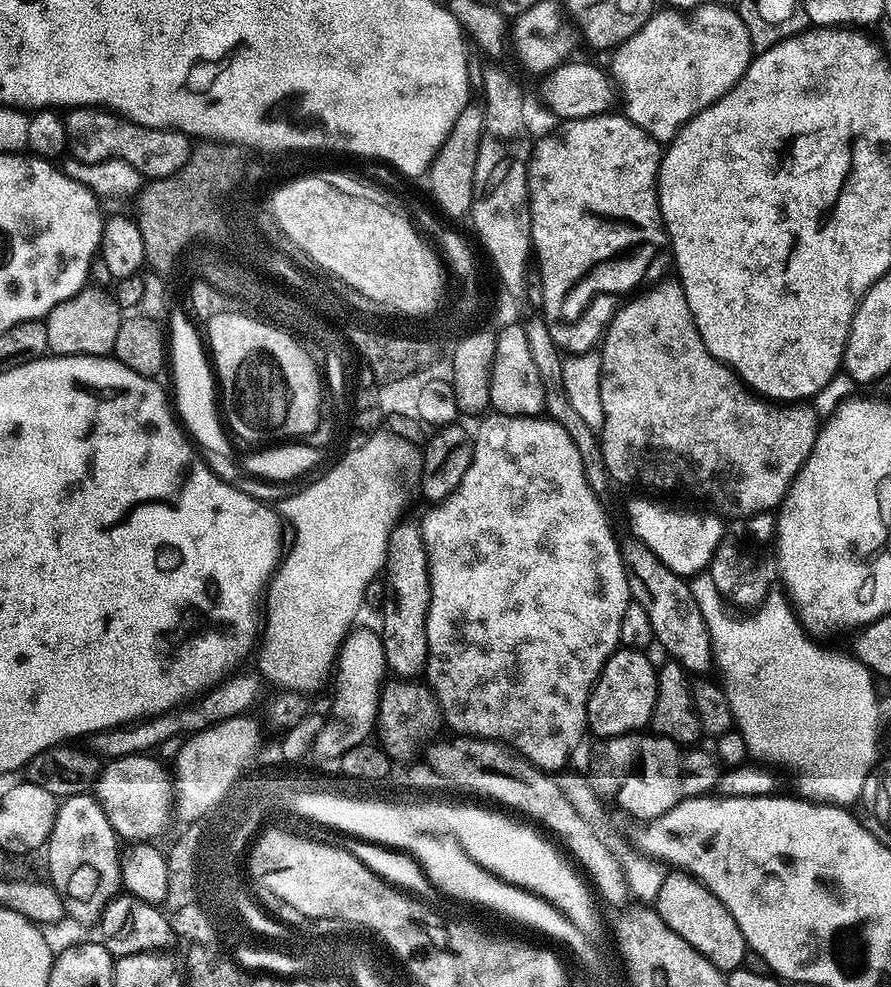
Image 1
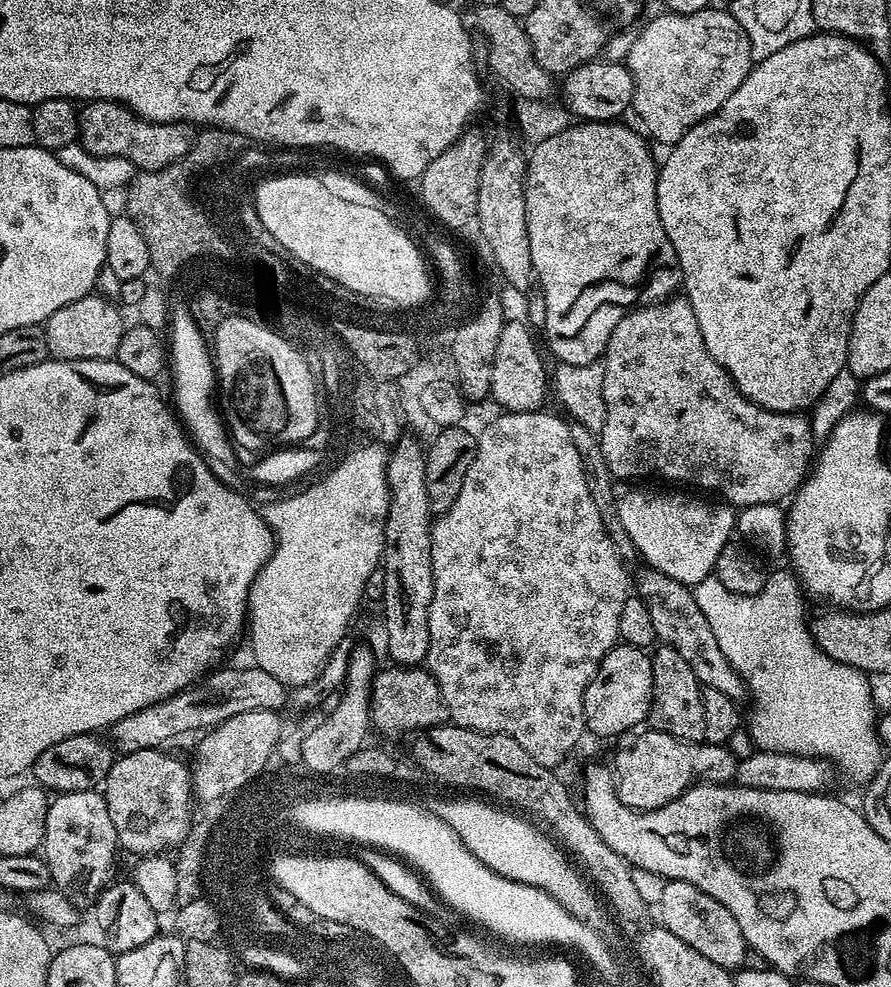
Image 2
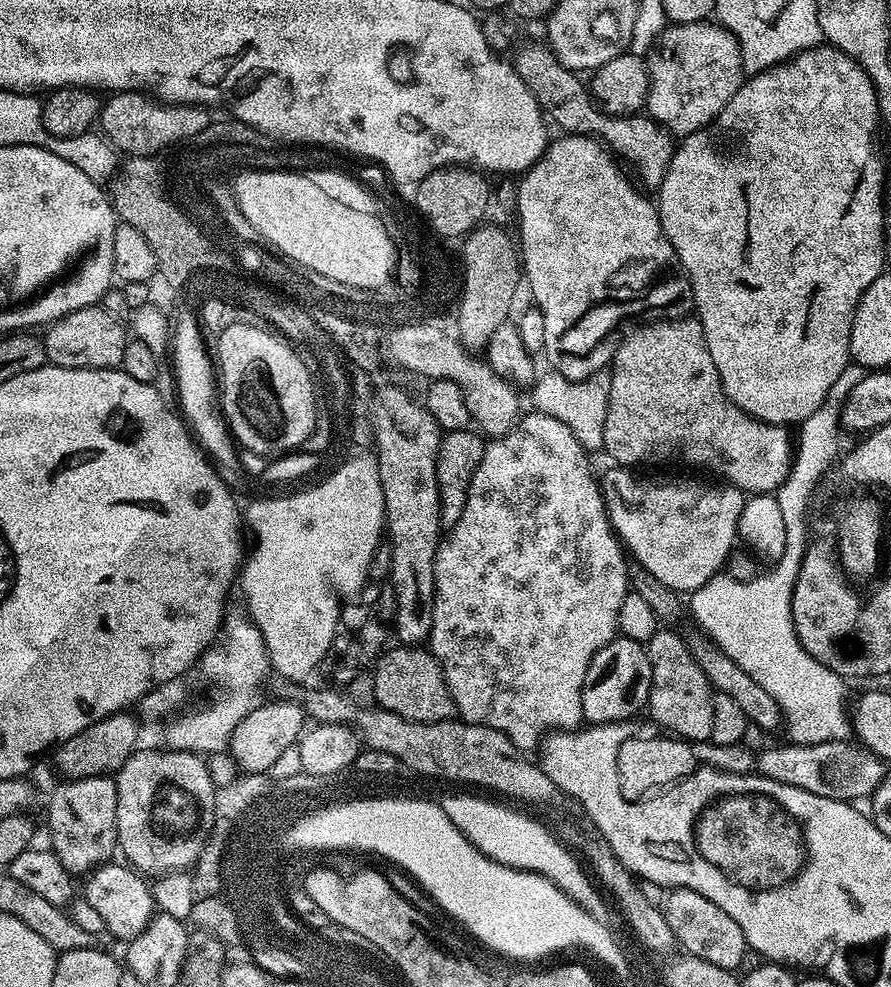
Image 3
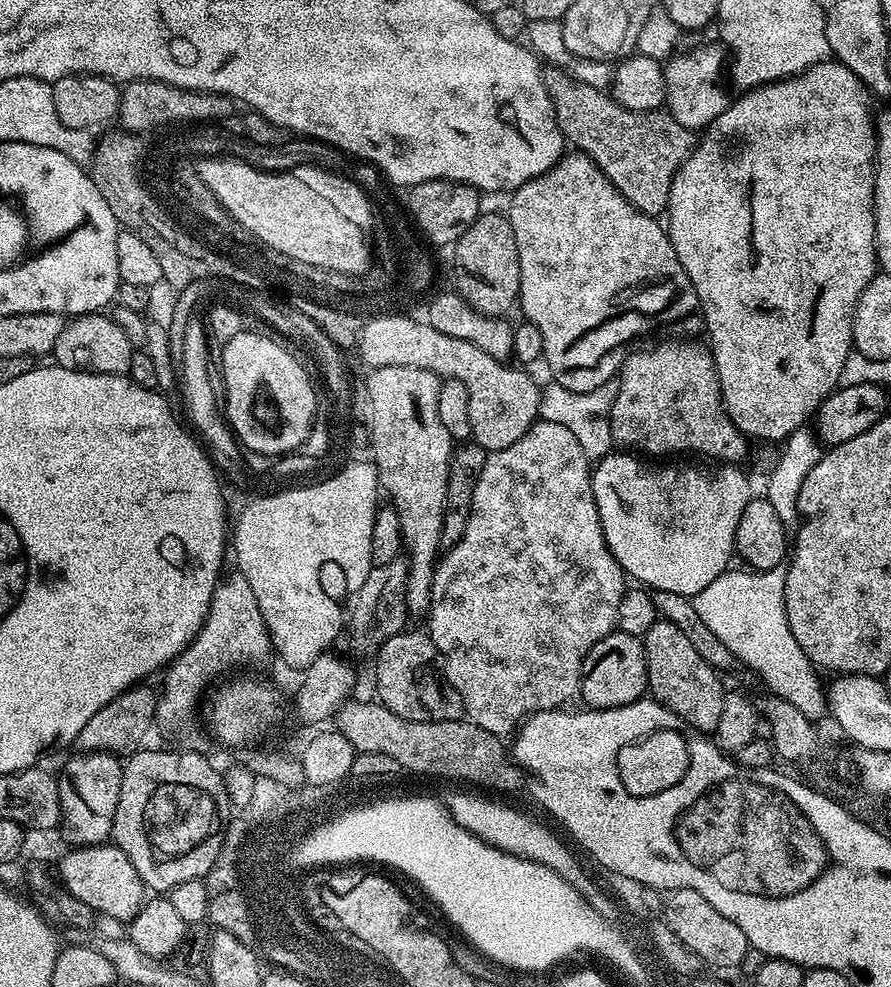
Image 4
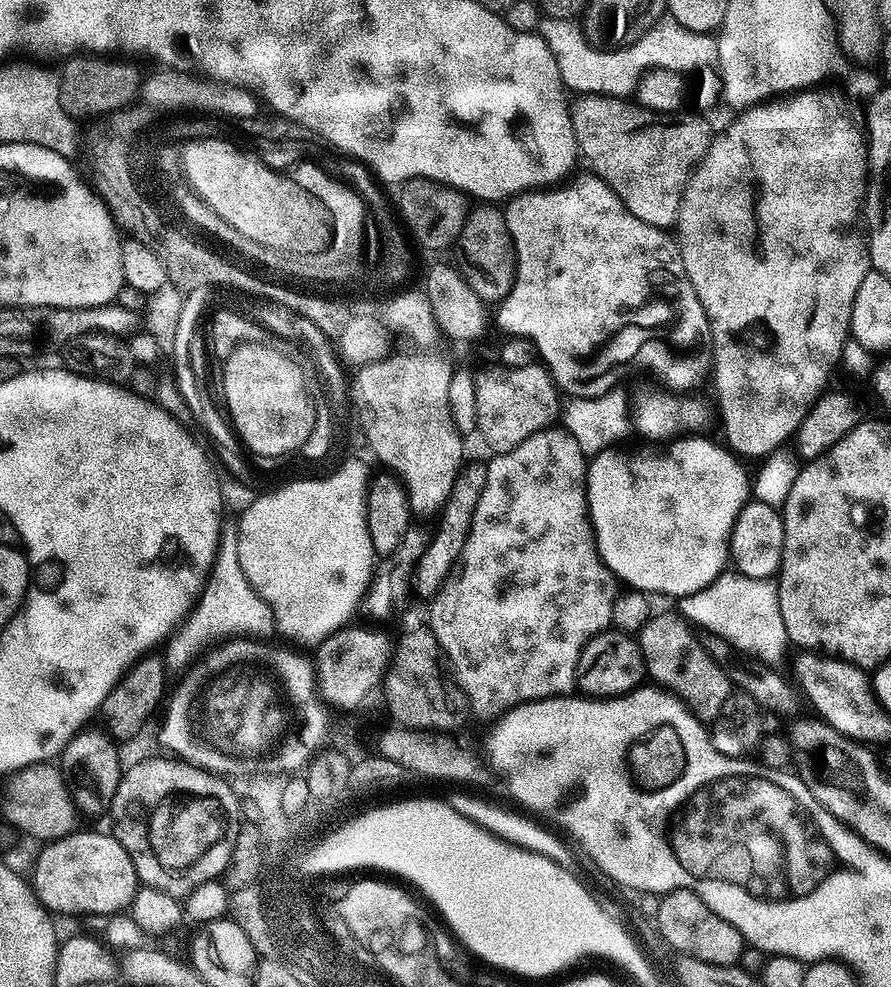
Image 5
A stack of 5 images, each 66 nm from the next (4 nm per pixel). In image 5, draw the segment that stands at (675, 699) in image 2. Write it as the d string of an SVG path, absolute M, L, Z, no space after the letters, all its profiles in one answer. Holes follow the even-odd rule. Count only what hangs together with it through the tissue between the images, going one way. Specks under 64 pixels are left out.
M679 611L653 614L638 633L638 643L647 679L653 685L674 693L700 720L711 722L718 718L722 706L726 706L726 698L734 691L732 683L722 666L710 658L697 629Z

